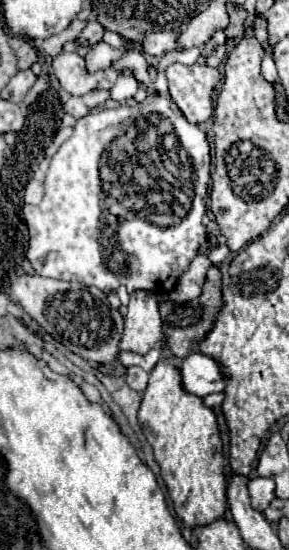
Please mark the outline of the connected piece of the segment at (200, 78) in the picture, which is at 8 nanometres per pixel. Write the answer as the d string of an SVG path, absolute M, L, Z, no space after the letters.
M171 63L165 75L169 81L169 93L187 121L205 123L213 119L213 95L223 79L217 69L207 65L185 67L181 63Z

